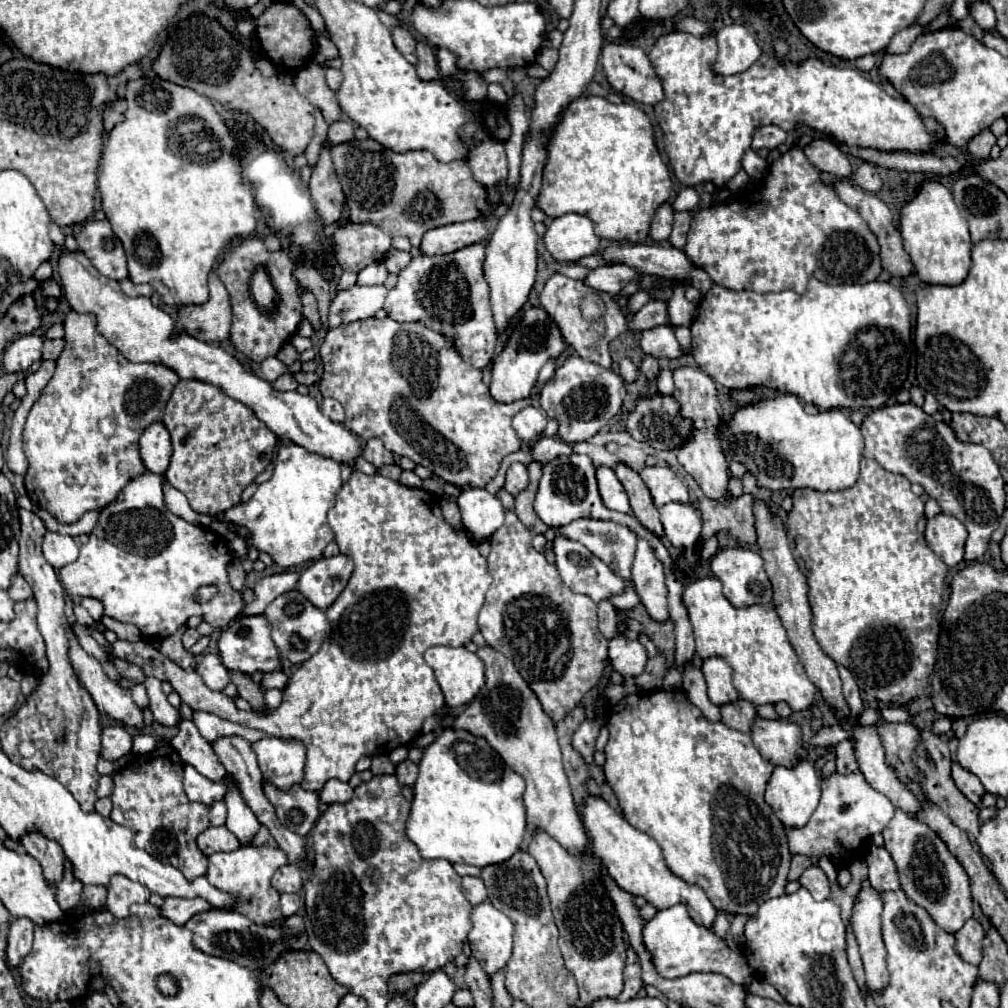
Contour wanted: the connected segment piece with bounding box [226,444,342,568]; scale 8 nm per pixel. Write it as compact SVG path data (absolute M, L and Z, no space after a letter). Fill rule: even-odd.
M288 444L278 452L272 478L260 484L248 502L226 510L226 520L248 528L250 544L270 554L278 566L292 568L308 560L318 560L334 540L326 514L340 486L340 464L336 460L308 452L298 444Z

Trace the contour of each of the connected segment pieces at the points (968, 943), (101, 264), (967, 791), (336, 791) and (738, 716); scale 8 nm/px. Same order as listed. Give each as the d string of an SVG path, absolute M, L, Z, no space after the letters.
M970 918L962 930L958 930L954 934L956 938L956 944L954 944L954 950L956 954L968 962L968 964L974 964L978 966L980 964L980 958L982 958L982 938L984 938L984 928L974 920Z
M90 220L82 224L78 234L80 250L90 258L94 268L108 278L124 280L128 278L126 256L120 238L112 232L108 220Z
M958 762L952 764L952 778L956 782L956 786L960 788L960 792L974 804L980 804L982 796L984 796L984 786L982 782L968 770L964 770L962 766L958 766Z
M332 778L320 790L320 800L324 804L334 804L334 802L344 804L344 802L348 802L352 798L352 794L354 794L354 790L348 786L348 782L340 782L340 780Z
M740 698L738 702L722 704L720 714L722 714L722 722L728 728L734 728L740 732L750 732L750 726L752 726L754 716L756 716L756 708L752 702L746 702Z

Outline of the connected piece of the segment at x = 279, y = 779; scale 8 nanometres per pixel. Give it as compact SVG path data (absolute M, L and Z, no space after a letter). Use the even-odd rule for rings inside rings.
M264 738L260 742L254 742L252 748L258 754L258 764L266 780L282 790L288 790L292 784L302 782L306 752L300 742Z

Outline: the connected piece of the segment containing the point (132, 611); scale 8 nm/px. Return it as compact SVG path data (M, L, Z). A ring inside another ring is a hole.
M148 470L138 478L130 480L120 490L118 498L110 502L110 506L104 506L100 510L100 520L92 530L90 540L80 546L80 556L76 562L60 568L60 580L70 596L90 596L100 600L104 604L106 616L124 624L134 624L146 640L164 640L172 636L182 624L186 624L190 616L200 616L214 628L226 628L244 606L242 594L234 590L228 580L226 568L232 562L232 552L224 540L220 544L216 534L182 520L166 508L162 480L164 476L150 474ZM204 584L214 584L218 588L218 594L210 602L200 604L192 596L196 588Z

